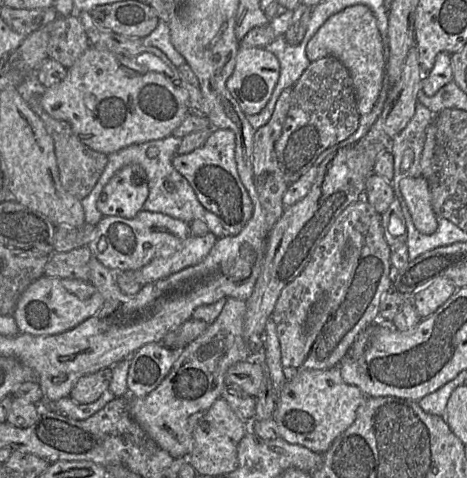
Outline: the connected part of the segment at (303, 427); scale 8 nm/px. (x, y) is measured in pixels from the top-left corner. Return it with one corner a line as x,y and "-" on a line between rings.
337,367
301,371
291,380
286,380
276,402
274,418
278,426
279,436
288,443
301,445
313,452
324,453
333,441
354,422
357,409
365,398
366,396
358,387
343,380

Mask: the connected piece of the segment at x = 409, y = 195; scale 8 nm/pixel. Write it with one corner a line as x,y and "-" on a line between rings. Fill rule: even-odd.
406,176
400,182
400,190
418,231
425,235
435,233
438,221
432,206
428,180
423,176

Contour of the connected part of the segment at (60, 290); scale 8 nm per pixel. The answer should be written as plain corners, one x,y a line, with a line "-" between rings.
43,275
32,282
21,294
12,317
20,333
60,334
95,315
102,304
102,295
88,280
63,279

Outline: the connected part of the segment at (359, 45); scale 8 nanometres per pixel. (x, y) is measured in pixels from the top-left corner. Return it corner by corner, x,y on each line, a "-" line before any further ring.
357,4
331,16
308,42
306,55
311,63
326,56
340,60
351,75
359,114
372,110
382,88
385,57
377,21
369,7

